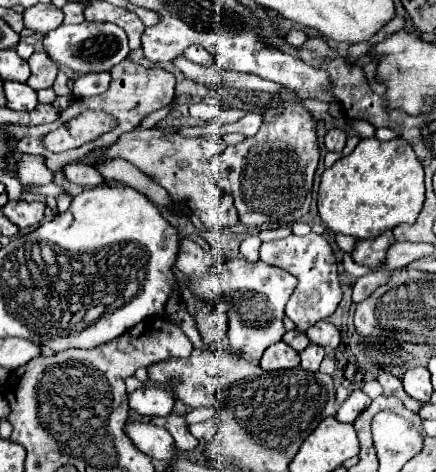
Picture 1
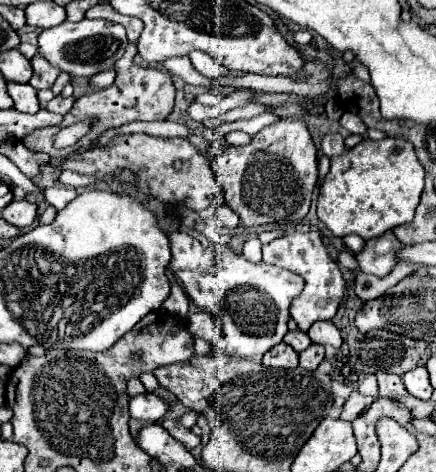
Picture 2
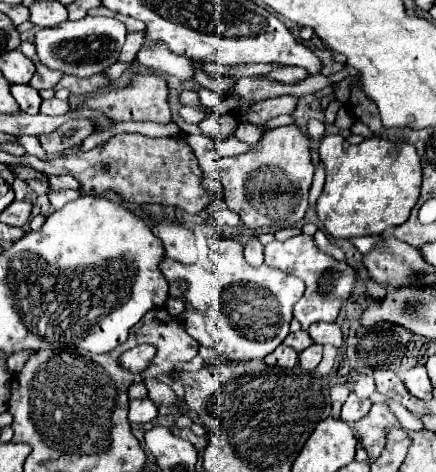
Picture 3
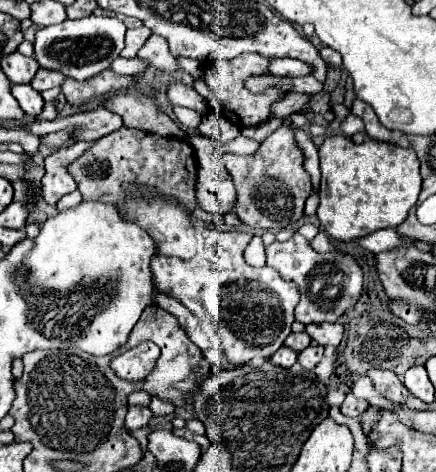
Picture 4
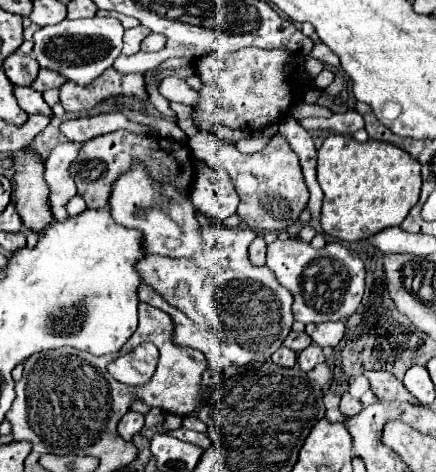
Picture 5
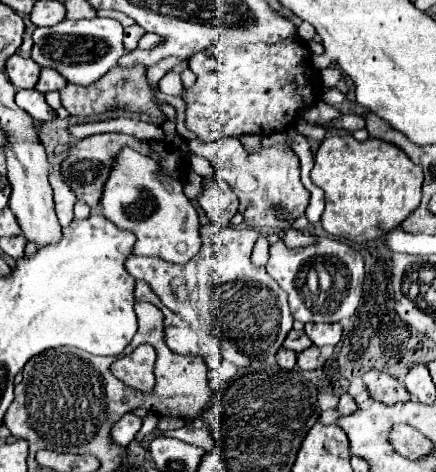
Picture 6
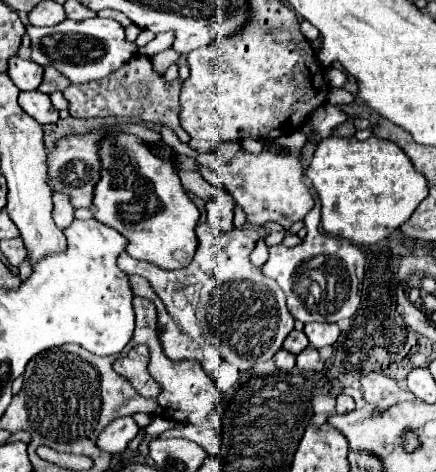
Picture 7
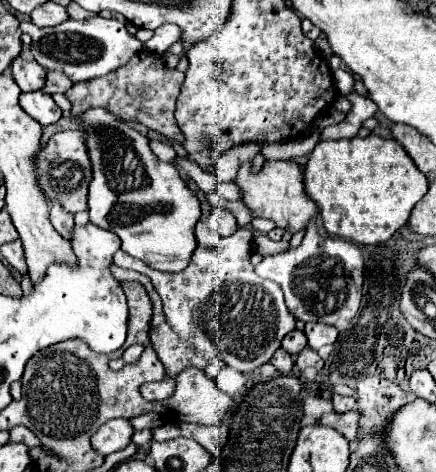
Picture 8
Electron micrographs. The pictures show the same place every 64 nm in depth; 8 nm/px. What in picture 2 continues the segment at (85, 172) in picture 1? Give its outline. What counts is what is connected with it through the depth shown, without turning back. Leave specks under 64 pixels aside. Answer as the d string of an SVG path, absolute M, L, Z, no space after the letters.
M64 170L58 176L58 182L66 184L66 186L72 186L72 188L84 188L84 186L88 186L88 182L92 182L92 178L90 176L76 174L76 172L70 172L70 170Z

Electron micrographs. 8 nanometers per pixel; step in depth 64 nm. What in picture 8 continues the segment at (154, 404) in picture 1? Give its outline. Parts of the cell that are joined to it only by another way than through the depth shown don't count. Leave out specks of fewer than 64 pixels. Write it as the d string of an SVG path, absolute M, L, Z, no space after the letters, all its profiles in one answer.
M108 420L106 424L102 424L98 428L98 432L92 436L92 448L100 454L100 456L108 456L112 452L124 450L130 444L130 436L132 436L134 428L130 426L128 420Z

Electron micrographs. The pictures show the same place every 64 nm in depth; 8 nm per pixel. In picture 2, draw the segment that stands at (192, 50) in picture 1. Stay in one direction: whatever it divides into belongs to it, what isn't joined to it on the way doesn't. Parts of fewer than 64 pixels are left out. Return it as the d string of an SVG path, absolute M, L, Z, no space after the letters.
M190 52L190 60L194 64L194 68L204 74L206 78L212 78L212 80L220 80L222 76L231 76L231 77L241 77L244 76L246 72L242 71L233 71L216 64L208 54L204 52Z

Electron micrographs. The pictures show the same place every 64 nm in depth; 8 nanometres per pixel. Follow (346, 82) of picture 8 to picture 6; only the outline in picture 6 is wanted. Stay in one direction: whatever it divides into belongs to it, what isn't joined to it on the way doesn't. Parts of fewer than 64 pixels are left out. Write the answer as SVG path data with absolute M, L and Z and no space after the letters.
M326 68L326 70L320 72L320 78L322 78L322 84L324 84L326 88L332 88L332 86L336 86L336 82L342 78L342 74L340 74L340 70L336 70L336 68Z

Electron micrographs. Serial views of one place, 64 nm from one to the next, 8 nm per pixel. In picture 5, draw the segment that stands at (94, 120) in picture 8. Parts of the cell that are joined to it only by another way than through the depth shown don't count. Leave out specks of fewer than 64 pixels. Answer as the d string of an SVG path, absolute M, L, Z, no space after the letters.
M132 160L130 170L120 174L120 178L112 184L108 206L110 216L120 226L142 232L142 252L168 258L192 258L200 250L200 224L190 198L178 192L172 184L162 184L150 178L148 168L140 160Z

